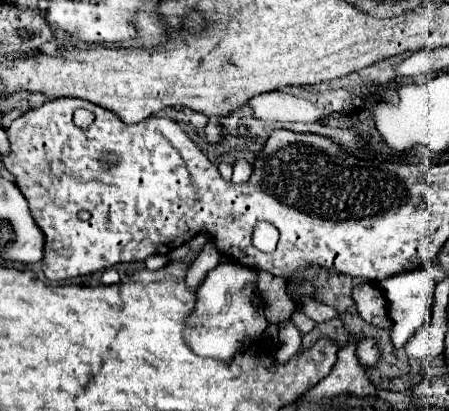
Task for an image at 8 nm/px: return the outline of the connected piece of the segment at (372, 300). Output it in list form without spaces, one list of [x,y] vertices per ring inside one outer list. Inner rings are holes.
[[[363,283],[353,289],[353,299],[357,305],[359,315],[377,327],[391,329],[391,321],[387,315],[387,301],[381,293],[381,289],[375,287],[377,283]]]

